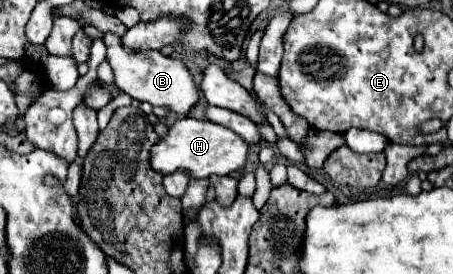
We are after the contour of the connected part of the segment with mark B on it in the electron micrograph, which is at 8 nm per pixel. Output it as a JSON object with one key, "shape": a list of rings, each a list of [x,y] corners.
{"shape":[[[105,34],[105,46],[107,46],[107,62],[113,68],[115,86],[121,92],[129,94],[131,98],[135,98],[139,102],[149,102],[151,106],[167,108],[169,112],[179,114],[179,116],[189,116],[189,112],[197,106],[199,90],[183,60],[163,56],[157,50],[129,54],[127,50],[123,50],[119,36],[115,36],[115,34]]]}

